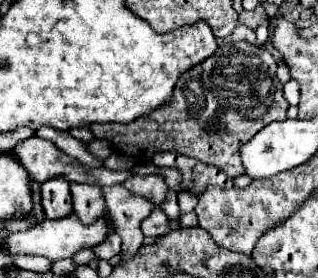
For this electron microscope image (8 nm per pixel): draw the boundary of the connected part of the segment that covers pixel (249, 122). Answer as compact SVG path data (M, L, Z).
M226 42L216 54L186 70L172 92L172 100L164 102L148 116L130 124L96 124L88 126L94 138L108 140L120 154L132 156L136 162L150 162L154 154L176 152L212 164L226 176L244 174L240 146L248 142L262 126L284 120L288 100L282 94L282 82L276 76L276 60L262 46L248 42Z

